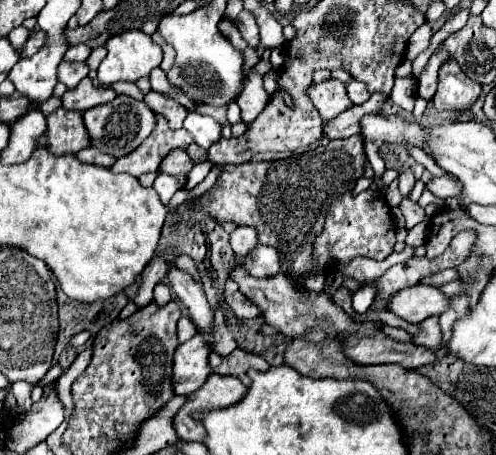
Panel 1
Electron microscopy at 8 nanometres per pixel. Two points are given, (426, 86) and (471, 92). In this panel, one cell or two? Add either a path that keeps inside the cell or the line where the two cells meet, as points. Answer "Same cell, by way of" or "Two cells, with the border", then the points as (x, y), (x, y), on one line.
Two cells, with the border (433, 101), (438, 87), (439, 71), (441, 70), (441, 67), (445, 63), (447, 63), (447, 61), (449, 61), (450, 58)

